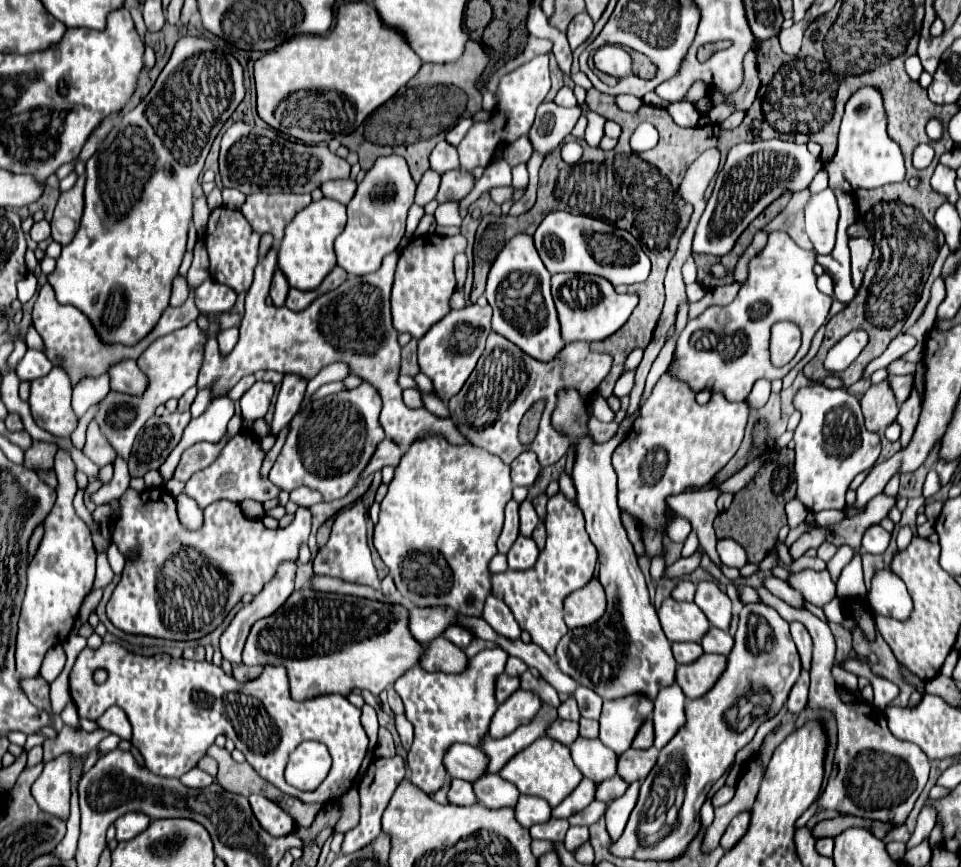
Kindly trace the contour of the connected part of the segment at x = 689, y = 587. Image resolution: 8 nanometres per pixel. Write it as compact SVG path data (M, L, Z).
M680 579L678 585L672 591L672 597L676 601L692 601L694 593L696 593L696 585L692 581L688 581L688 579Z

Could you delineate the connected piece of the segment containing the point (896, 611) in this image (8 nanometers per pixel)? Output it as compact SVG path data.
M876 571L872 577L872 587L868 593L874 613L902 619L912 613L912 599L906 591L906 585L892 571Z

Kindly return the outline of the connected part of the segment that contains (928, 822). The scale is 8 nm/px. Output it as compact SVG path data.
M924 807L924 809L920 811L920 815L918 815L916 829L914 829L912 835L910 835L910 839L908 839L908 843L906 843L906 849L912 849L912 847L916 847L918 843L922 843L922 841L930 835L930 831L934 829L934 821L936 821L936 811L934 811L932 807Z

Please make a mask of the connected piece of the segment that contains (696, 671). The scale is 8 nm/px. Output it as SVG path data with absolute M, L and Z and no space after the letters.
M700 655L694 663L678 665L676 669L676 683L684 691L686 699L696 699L708 693L712 685L716 683L716 677L720 677L720 671L724 671L726 655Z

